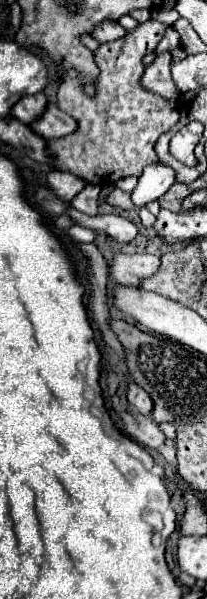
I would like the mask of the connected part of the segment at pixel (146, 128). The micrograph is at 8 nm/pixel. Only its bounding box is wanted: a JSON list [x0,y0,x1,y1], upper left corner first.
[48,19,180,185]

